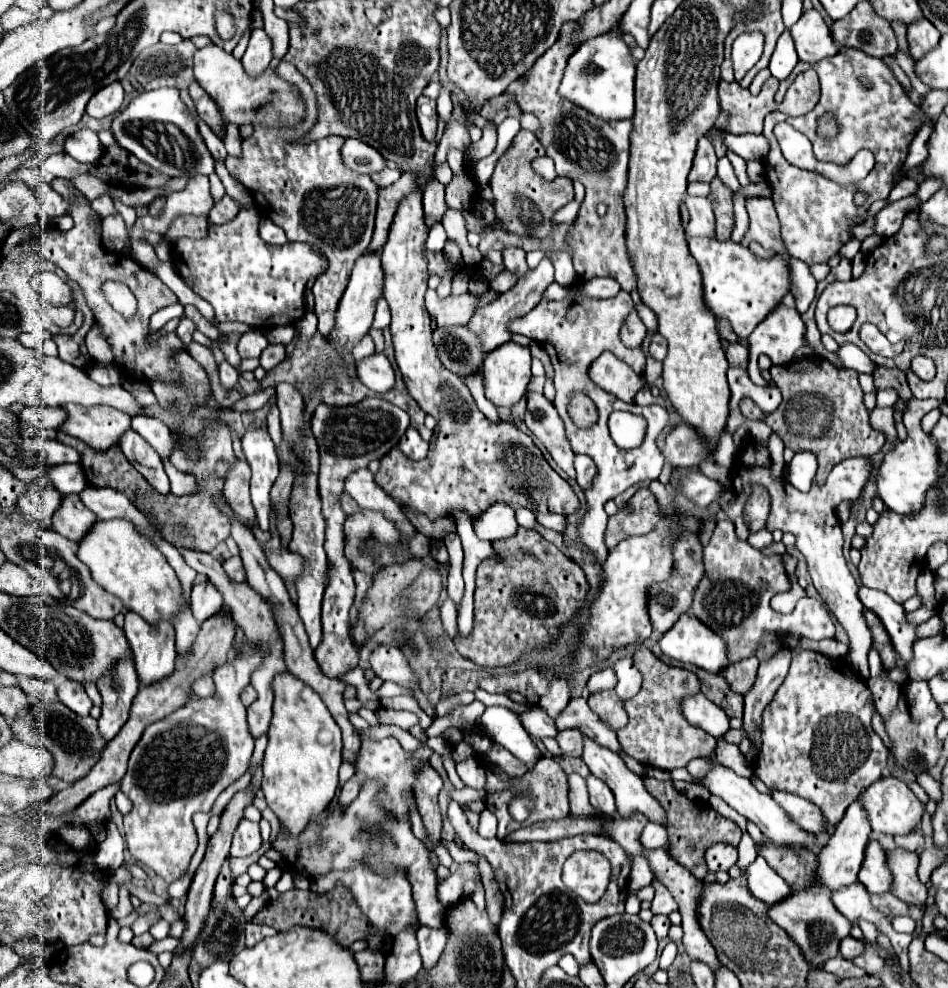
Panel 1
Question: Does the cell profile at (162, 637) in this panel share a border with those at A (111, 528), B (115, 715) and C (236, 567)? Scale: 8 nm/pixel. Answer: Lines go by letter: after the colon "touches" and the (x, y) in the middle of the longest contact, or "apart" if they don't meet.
A: touches (147, 620)
B: touches (135, 671)
C: apart

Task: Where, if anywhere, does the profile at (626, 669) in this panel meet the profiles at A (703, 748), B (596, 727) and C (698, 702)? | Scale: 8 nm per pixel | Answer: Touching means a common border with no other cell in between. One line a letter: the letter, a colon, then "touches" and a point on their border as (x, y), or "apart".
A: touches (641, 681)
B: apart
C: apart

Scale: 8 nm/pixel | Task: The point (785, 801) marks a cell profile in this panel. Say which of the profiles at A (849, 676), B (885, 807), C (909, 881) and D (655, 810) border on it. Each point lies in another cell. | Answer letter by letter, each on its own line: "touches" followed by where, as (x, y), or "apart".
A: touches (807, 800)
B: apart
C: apart
D: apart

